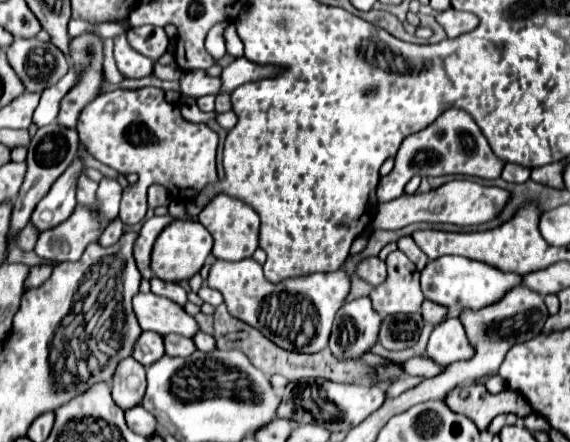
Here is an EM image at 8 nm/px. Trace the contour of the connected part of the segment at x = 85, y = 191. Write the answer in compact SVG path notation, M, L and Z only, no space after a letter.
M84 174L78 178L78 192L76 192L76 200L78 204L82 206L88 206L88 208L94 208L98 206L98 198L96 198L96 182L88 180Z

